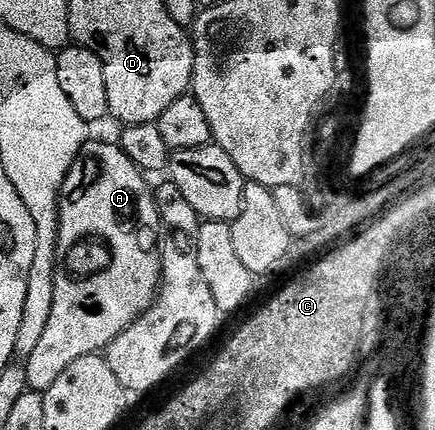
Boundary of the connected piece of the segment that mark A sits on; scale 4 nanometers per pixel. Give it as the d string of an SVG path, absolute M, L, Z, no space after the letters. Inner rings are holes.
M90 141L73 162L61 187L59 233L57 234L57 268L55 301L51 301L51 318L35 353L24 360L30 391L44 393L55 385L63 369L75 365L79 357L104 352L157 300L161 286L161 252L163 222L154 188L149 188L146 172L140 171L116 142Z

